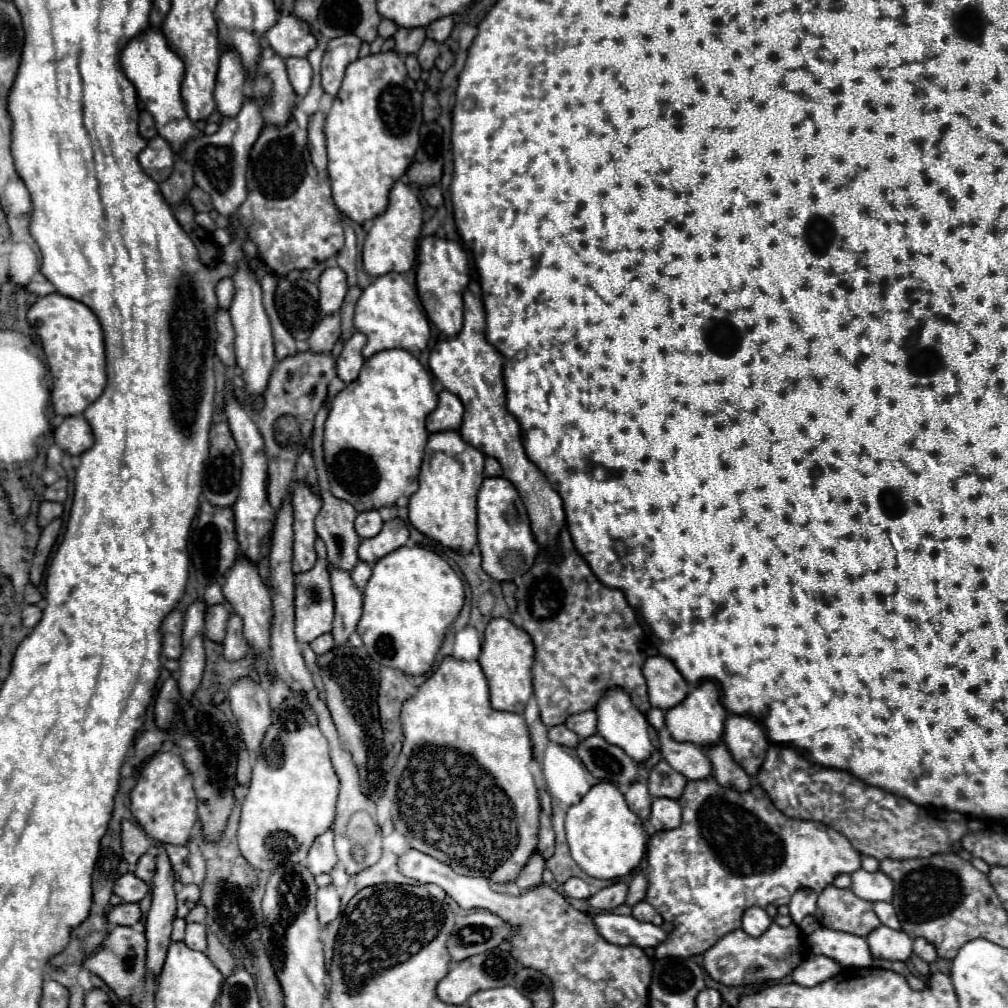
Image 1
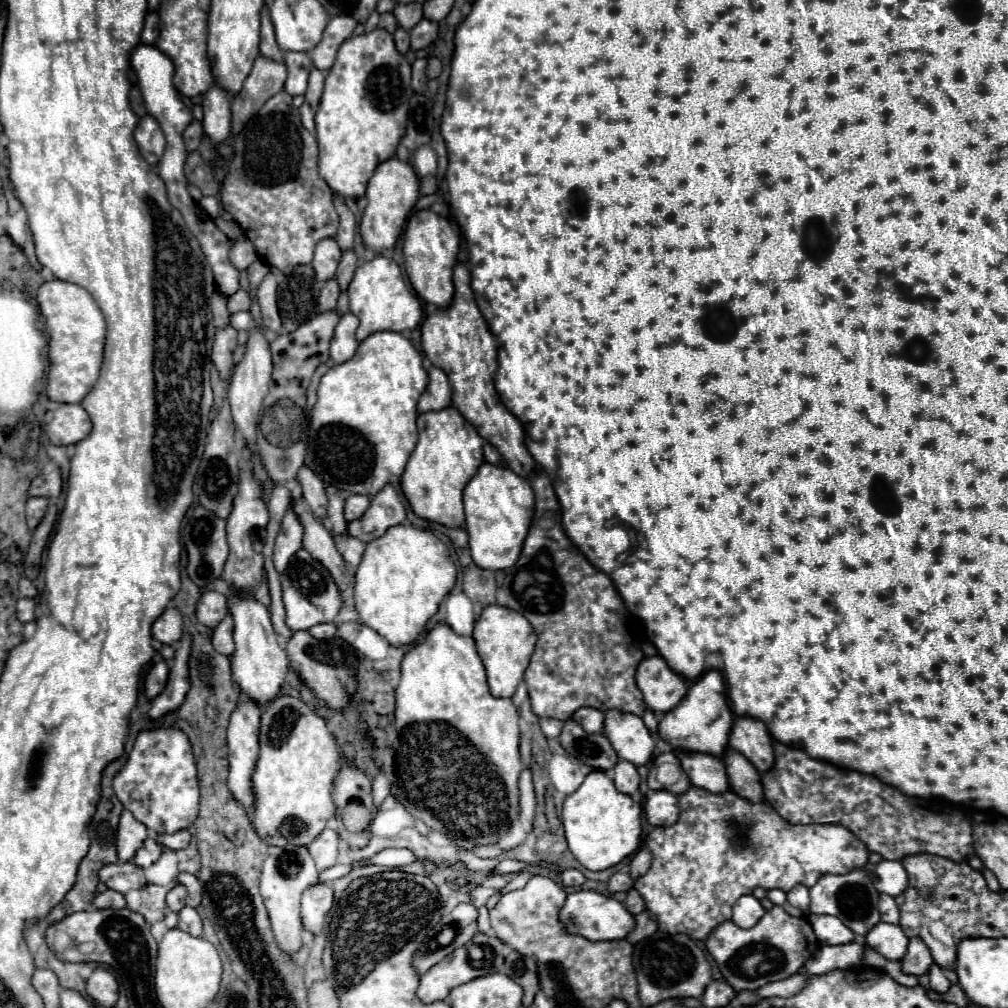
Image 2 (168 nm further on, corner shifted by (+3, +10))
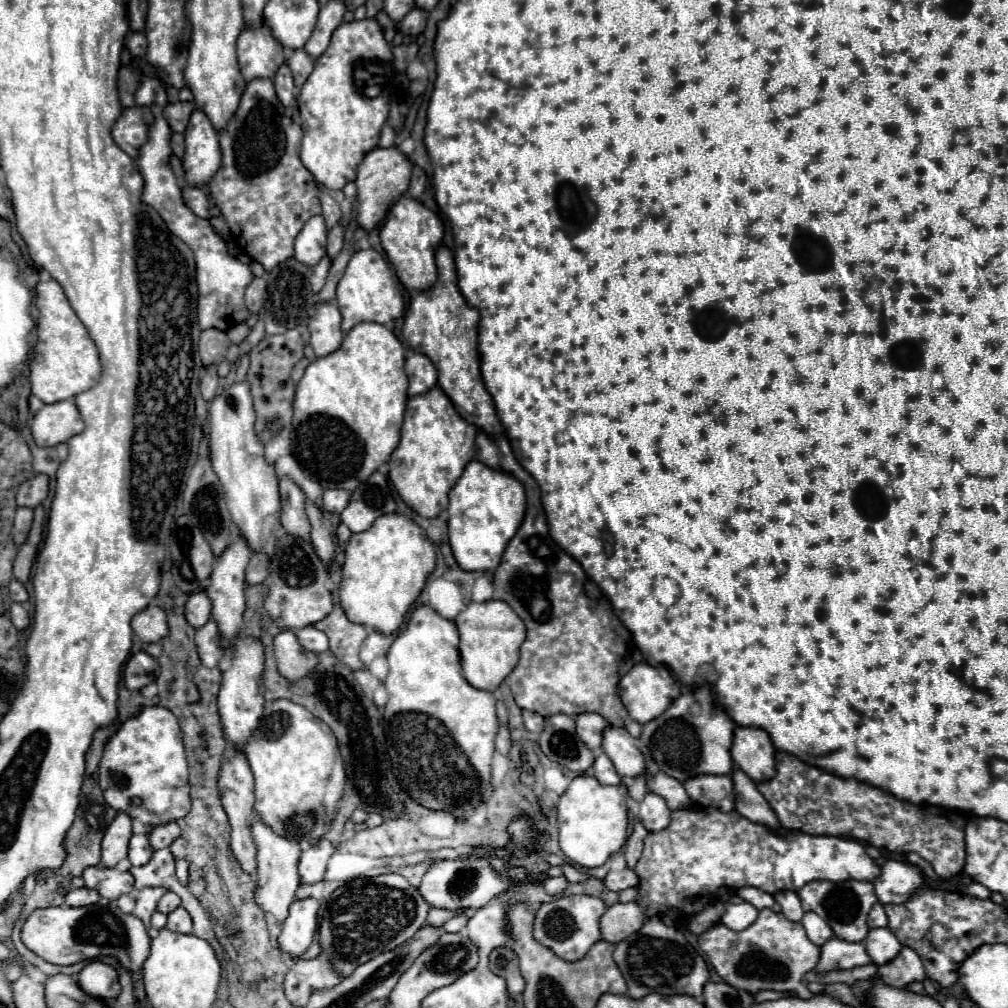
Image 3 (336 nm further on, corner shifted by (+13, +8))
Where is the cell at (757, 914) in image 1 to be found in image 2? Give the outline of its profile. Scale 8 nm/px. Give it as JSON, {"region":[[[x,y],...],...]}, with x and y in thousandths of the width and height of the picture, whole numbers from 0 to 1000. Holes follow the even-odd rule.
{"region":[[[745,887],[741,889],[735,889],[729,899],[727,899],[727,915],[733,919],[733,921],[745,921],[753,915],[753,911],[759,907],[757,899],[753,897],[753,893]]]}

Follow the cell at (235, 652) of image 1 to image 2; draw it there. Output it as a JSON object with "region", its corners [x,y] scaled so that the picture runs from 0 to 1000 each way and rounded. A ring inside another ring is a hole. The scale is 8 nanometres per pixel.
{"region":[[[227,609],[211,625],[209,637],[211,637],[211,643],[217,649],[223,649],[223,651],[229,651],[231,649],[231,645],[233,645],[233,639],[231,639],[231,613]]]}

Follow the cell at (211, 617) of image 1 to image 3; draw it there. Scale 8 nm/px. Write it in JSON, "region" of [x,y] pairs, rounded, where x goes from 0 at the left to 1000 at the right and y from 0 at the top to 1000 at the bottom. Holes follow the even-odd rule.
{"region":[[[199,585],[199,587],[193,587],[188,591],[188,595],[184,599],[184,613],[191,623],[199,623],[207,617],[209,605],[211,605],[211,599],[209,599],[207,591]]]}

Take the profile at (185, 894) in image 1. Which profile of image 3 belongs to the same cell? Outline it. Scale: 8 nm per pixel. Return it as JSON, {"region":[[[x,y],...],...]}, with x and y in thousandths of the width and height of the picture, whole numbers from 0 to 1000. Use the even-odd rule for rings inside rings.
{"region":[[[164,885],[162,891],[158,893],[156,903],[162,905],[162,907],[168,907],[168,905],[172,905],[176,899],[180,899],[180,891],[178,891],[174,885]]]}

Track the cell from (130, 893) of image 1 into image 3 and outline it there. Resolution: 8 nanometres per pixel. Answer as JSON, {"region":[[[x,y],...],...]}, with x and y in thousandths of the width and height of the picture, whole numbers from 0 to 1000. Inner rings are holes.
{"region":[[[90,859],[82,865],[82,873],[86,881],[96,883],[106,893],[116,893],[120,887],[132,883],[130,865],[118,865],[116,861]]]}

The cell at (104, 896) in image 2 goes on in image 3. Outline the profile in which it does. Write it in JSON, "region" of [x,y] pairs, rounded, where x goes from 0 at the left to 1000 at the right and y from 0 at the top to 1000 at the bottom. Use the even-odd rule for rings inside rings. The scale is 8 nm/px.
{"region":[[[90,881],[70,883],[70,885],[64,889],[64,897],[66,897],[66,899],[90,899],[90,897],[96,897],[98,893],[100,893],[98,885],[96,885],[96,883],[90,883]]]}

